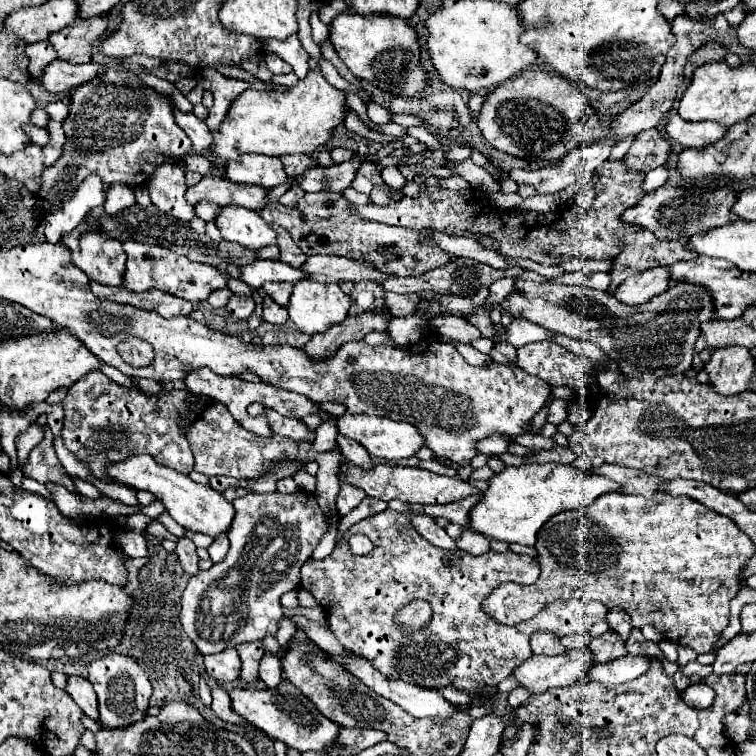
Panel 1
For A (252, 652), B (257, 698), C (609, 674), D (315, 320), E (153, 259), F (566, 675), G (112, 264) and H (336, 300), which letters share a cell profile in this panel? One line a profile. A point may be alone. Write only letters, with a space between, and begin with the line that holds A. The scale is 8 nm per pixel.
A
B
C
D H
E
F
G

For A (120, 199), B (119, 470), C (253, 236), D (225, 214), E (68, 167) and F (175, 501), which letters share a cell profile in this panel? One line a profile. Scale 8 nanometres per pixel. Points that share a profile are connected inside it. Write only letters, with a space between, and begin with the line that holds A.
A
B F
C D
E

